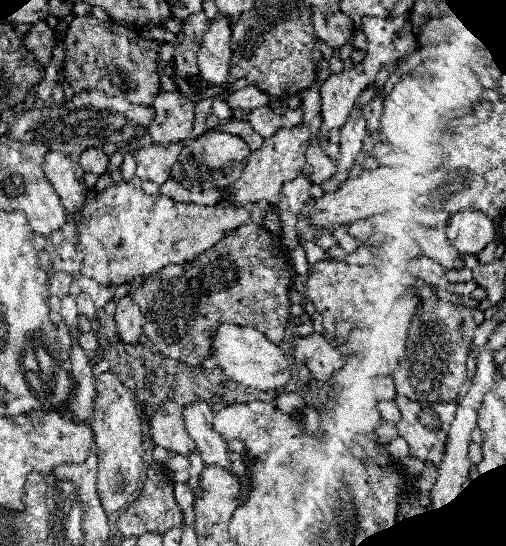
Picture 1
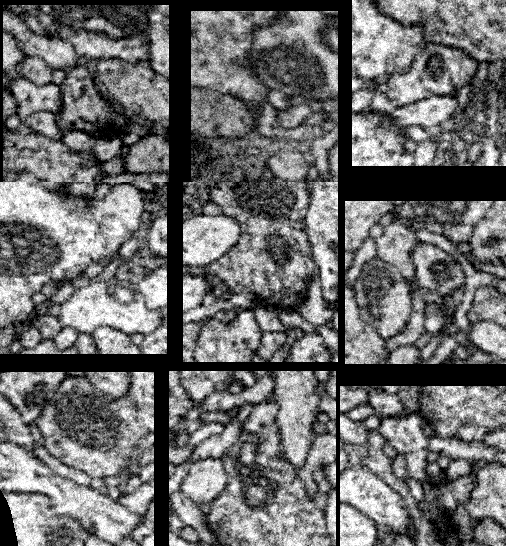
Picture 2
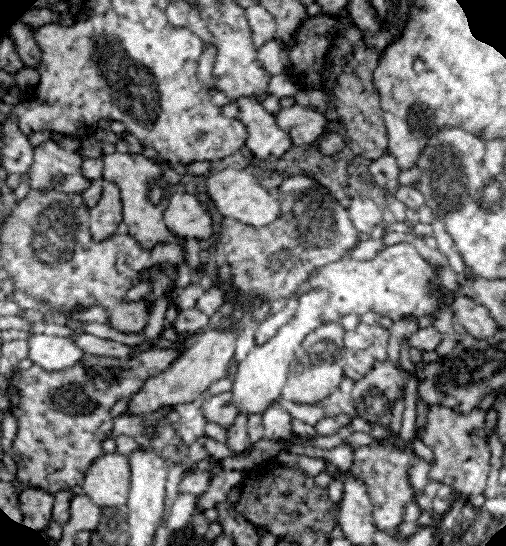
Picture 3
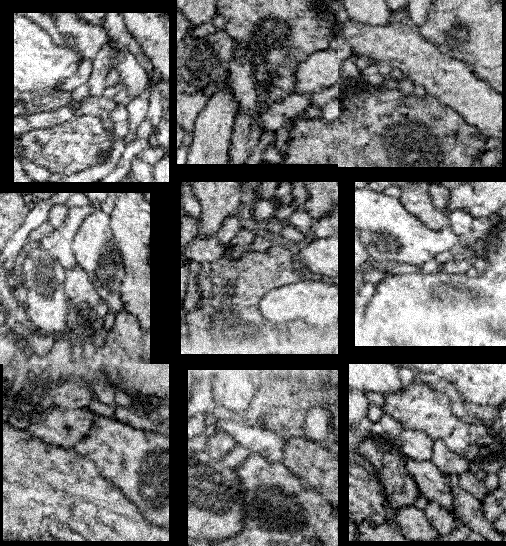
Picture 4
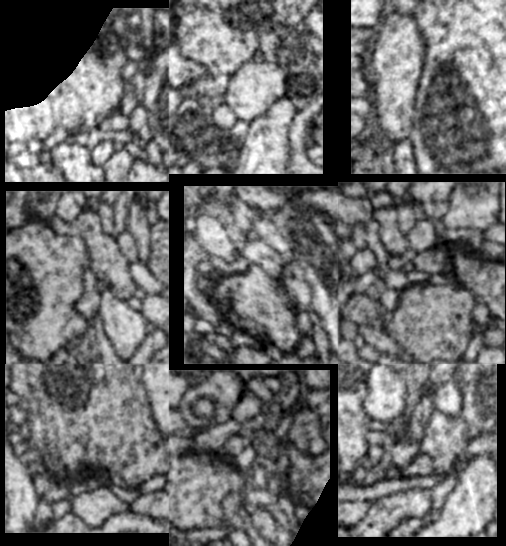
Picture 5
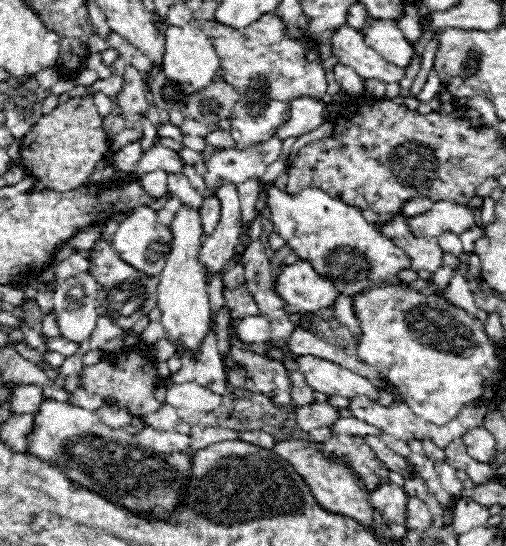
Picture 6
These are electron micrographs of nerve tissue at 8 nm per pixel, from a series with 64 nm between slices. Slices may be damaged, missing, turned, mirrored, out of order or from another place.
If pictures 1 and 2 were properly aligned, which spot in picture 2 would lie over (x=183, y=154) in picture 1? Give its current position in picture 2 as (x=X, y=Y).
(x=399, y=275)

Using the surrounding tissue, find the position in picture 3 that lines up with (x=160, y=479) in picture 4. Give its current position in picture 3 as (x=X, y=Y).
(x=474, y=206)

